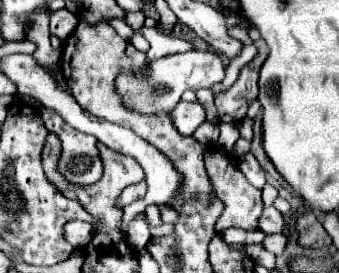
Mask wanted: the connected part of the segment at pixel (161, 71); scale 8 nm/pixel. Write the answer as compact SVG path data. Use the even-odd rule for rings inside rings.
M187 51L187 53L179 53L179 55L167 55L161 57L153 63L147 63L147 79L143 79L141 73L133 73L133 75L119 75L117 77L117 91L123 95L125 105L133 107L145 115L151 113L159 113L159 111L171 111L183 91L187 89L211 89L213 85L221 83L225 79L225 65L221 61L221 57L213 51Z

